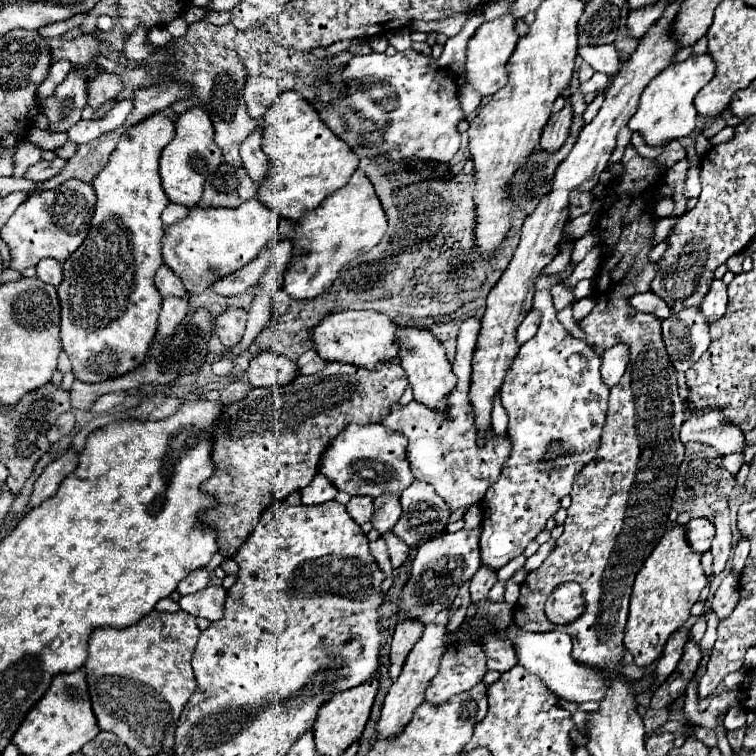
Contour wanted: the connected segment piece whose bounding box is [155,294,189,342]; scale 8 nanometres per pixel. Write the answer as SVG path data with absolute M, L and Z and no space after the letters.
M189 294L187 296L165 296L163 298L163 308L159 316L159 332L155 336L155 342L173 334L175 326L185 318L189 306Z

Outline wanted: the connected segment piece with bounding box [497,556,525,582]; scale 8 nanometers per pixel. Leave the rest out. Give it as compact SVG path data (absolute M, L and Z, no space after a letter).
M517 556L515 560L511 560L509 564L505 564L503 568L499 568L497 572L497 582L507 582L519 568L523 568L525 564L525 556Z

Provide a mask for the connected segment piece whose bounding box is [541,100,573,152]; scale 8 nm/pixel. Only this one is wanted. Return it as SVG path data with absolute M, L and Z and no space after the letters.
M565 100L565 106L559 112L551 114L551 120L547 120L547 124L543 128L543 136L541 136L543 150L555 152L563 146L563 142L567 140L567 134L569 134L571 118L573 118L573 108L571 108L571 102Z

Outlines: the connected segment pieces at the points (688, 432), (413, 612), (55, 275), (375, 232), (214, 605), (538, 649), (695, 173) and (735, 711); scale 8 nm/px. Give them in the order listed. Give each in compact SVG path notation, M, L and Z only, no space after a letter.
M721 408L691 410L689 418L681 426L681 442L701 442L713 446L719 454L743 452L745 434L739 426L725 418Z
M459 530L455 534L443 534L433 538L417 548L415 560L411 562L411 574L407 584L403 586L397 600L397 620L419 620L419 624L427 626L443 608L451 604L457 596L461 584L469 582L471 576L481 566L479 556L479 532L477 530Z
M43 258L39 264L37 264L37 276L53 286L59 286L61 284L61 262L57 260L51 260L51 258Z
M355 170L343 188L335 190L327 196L327 200L323 200L323 204L319 204L319 208L299 220L295 234L295 256L291 256L285 272L285 292L297 300L319 296L333 284L343 264L371 250L383 238L385 230L387 216L373 184L361 170Z
M217 586L217 588L203 588L195 594L181 596L179 606L181 610L193 614L193 616L203 616L207 620L219 620L223 618L223 604L225 604L227 592Z
M511 622L507 628L497 630L499 638L507 640L515 654L517 654L517 662L531 674L539 676L543 680L543 684L559 698L563 700L571 700L571 702L595 702L603 696L603 688L607 690L607 680L603 672L589 668L589 666L581 666L571 658L571 648L567 648L567 634L565 632L527 632L523 628L519 628L515 622Z
M696 164L689 168L687 172L687 180L685 184L685 196L687 198L698 198L701 192L702 186L700 181L700 165Z
M734 706L727 710L723 724L725 724L727 730L735 730L735 728L743 727L746 724L746 719L747 714L745 709L741 708L741 706Z

